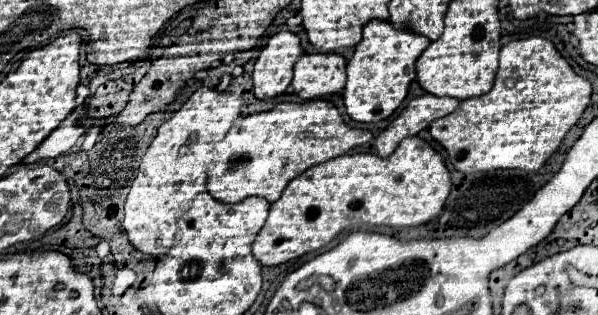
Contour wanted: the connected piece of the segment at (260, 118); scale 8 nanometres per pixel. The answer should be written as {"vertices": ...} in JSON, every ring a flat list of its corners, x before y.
{"vertices":[[310,100,310,102,302,102,302,104,282,102,270,112,260,112,260,114,252,114,252,116,242,118,242,122,232,126,230,132,226,134,226,138,214,146,216,164,212,166,212,170,208,170,206,188,208,188,208,194,212,198,226,202,226,204,236,204,236,202,242,202,244,198,250,198,250,196,266,198,272,204,280,198,280,194,288,186,288,182,292,178,300,176,310,166,316,166,316,164,332,160,336,156,342,156,348,150,362,146,370,140,372,140,370,130,348,128,342,122,342,116,338,114,336,106,328,100]]}

